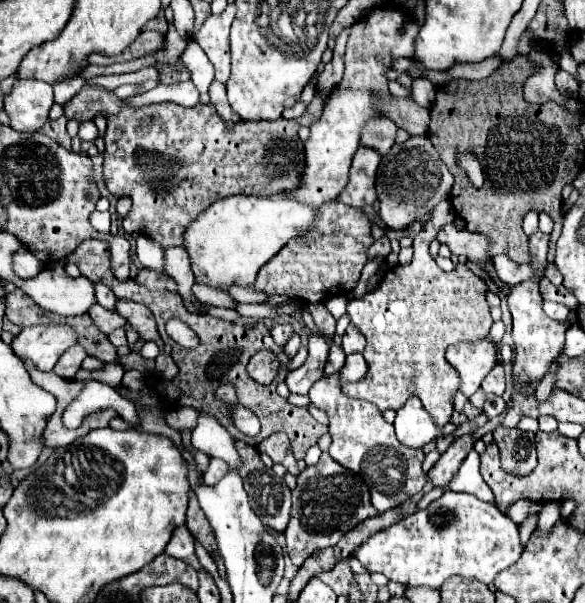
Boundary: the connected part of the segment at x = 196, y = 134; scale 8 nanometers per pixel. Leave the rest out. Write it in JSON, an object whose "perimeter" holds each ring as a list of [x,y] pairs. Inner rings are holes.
{"perimeter":[[[85,84],[79,94],[65,104],[65,116],[75,120],[93,120],[97,114],[107,118],[107,136],[105,136],[105,162],[103,178],[105,186],[113,196],[133,198],[131,212],[123,218],[123,228],[127,234],[139,232],[161,246],[181,246],[183,232],[189,222],[193,222],[209,204],[233,196],[273,196],[287,192],[297,186],[297,178],[305,164],[303,142],[297,134],[299,119],[273,120],[273,122],[237,122],[225,124],[225,120],[213,110],[213,104],[197,104],[185,108],[173,102],[149,104],[143,108],[133,108],[127,100],[117,100],[115,92]],[[151,154],[163,156],[161,168],[151,168]]]}

